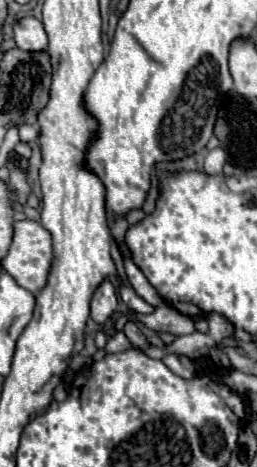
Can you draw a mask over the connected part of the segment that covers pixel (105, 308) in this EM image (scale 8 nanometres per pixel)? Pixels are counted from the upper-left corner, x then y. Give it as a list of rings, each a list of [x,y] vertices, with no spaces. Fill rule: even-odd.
[[[104,280],[104,282],[98,286],[98,290],[96,290],[94,298],[92,298],[90,316],[92,316],[94,322],[104,324],[104,322],[116,312],[116,306],[118,306],[116,290],[114,290],[114,286],[112,286],[108,280]]]

